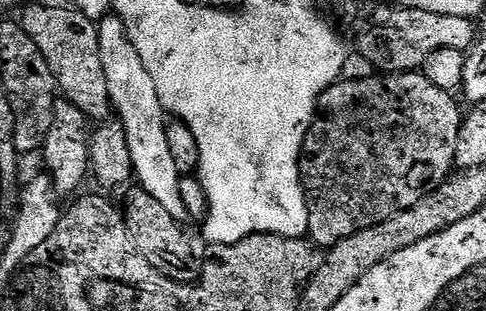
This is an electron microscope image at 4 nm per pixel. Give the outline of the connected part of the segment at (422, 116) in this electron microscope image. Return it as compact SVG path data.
M421 71L412 73L383 73L374 77L358 77L355 81L339 79L325 89L318 98L318 112L314 114L314 122L306 133L302 144L302 157L298 160L298 174L302 180L302 190L306 196L308 207L308 237L319 247L329 247L340 243L348 235L356 235L356 231L364 231L368 227L376 227L384 223L384 219L392 219L392 215L400 215L400 211L408 211L416 207L429 193L433 193L445 183L446 178L455 172L456 143L460 139L460 127L464 116L458 110L454 93L440 91Z

